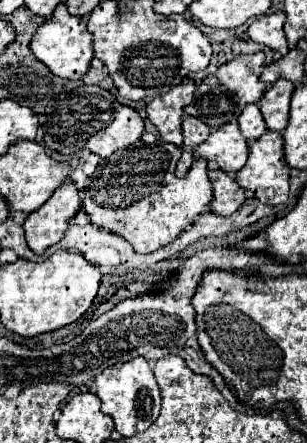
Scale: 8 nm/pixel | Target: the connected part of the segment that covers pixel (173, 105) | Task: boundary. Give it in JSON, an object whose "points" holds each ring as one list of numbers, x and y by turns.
{"points":[[184,79,178,87,172,87,166,95,152,99,146,105,148,119,158,127,162,141,180,145,182,143,182,111,194,99,194,81]]}

